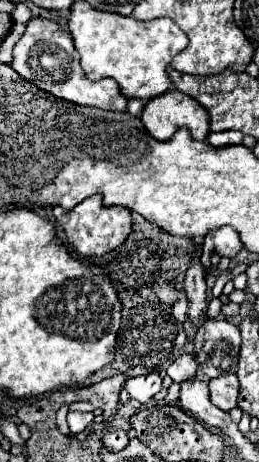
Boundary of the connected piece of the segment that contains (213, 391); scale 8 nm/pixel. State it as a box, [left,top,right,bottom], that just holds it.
[210,374,238,410]

